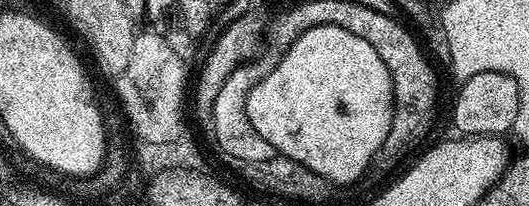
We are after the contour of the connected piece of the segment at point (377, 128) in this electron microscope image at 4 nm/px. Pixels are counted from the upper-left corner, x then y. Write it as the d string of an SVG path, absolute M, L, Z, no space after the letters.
M320 25L311 27L303 31L293 40L293 46L283 55L283 59L278 61L274 69L268 70L264 74L266 77L262 81L252 82L249 94L246 96L246 113L247 119L250 120L250 126L263 139L276 149L278 154L290 157L295 163L301 164L311 172L317 173L326 179L330 186L349 185L352 181L357 181L369 169L369 164L380 154L383 143L391 129L393 122L393 84L391 83L391 71L387 71L387 63L379 55L379 51L367 39L359 39L359 35L351 35L343 27L334 25Z

